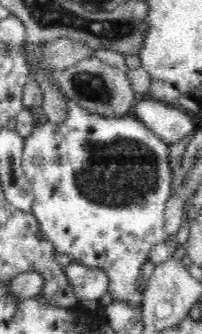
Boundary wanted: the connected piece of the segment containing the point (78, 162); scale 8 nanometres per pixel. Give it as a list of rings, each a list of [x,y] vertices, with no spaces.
[[[66,99],[67,119],[62,123],[41,122],[36,124],[32,133],[25,138],[24,149],[22,150],[22,167],[25,177],[32,184],[34,192],[34,203],[32,206],[33,216],[37,219],[41,234],[52,243],[58,254],[68,254],[73,263],[79,263],[93,268],[103,268],[107,273],[108,292],[115,301],[125,301],[127,305],[141,309],[143,291],[139,289],[142,273],[141,266],[148,259],[151,248],[154,244],[165,240],[168,234],[165,232],[164,206],[169,198],[172,189],[172,169],[168,165],[167,147],[170,144],[163,142],[159,136],[149,130],[141,120],[129,116],[119,116],[119,118],[104,118],[97,114],[90,114],[84,110],[79,103],[73,99]]]

